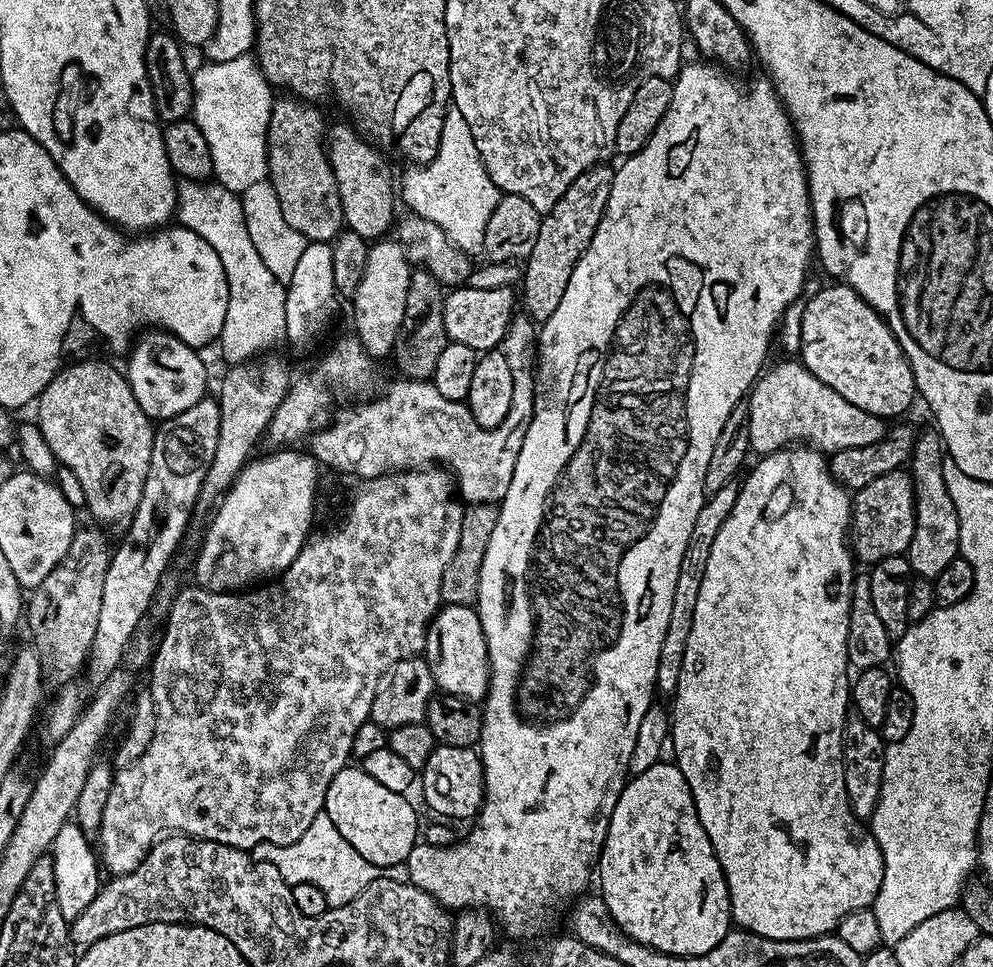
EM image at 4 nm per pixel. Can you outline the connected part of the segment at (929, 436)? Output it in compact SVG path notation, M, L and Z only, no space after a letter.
M934 428L923 430L917 435L915 448L908 463L912 477L913 500L915 502L915 528L907 550L907 558L913 573L921 579L934 580L959 555L960 542L957 511L953 499L946 489L942 477L942 462L944 460L943 441Z

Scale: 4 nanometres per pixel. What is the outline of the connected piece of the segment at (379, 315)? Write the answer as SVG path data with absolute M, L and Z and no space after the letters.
M381 238L369 243L368 253L364 255L364 269L360 275L358 290L350 297L350 304L352 304L352 324L356 327L354 335L373 358L387 357L398 338L398 330L402 326L402 313L406 310L406 290L410 286L413 271L413 265L408 263L404 247L396 238Z

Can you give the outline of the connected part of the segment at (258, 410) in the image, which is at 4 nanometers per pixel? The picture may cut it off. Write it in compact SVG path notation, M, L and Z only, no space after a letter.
M268 354L251 362L231 365L227 369L229 372L220 380L218 446L214 449L214 462L210 462L210 470L206 470L206 478L202 482L198 501L201 509L211 509L217 497L232 487L244 465L253 459L252 451L259 446L260 440L262 444L265 439L274 418L274 410L278 410L282 398L288 393L294 372L288 369L288 364L282 357L274 355L276 354Z

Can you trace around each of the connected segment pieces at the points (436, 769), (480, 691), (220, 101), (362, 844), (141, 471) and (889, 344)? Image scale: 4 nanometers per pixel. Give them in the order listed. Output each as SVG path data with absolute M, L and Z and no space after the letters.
M437 744L426 758L426 766L419 769L418 789L424 795L428 808L437 812L437 817L448 822L471 821L484 805L484 767L476 748L459 748Z
M444 604L428 626L422 656L427 660L430 674L440 692L477 702L487 696L490 678L488 651L480 613L475 607Z
M255 55L230 58L230 62L204 62L200 69L192 72L192 116L198 130L202 130L202 138L206 138L206 146L210 146L215 183L221 184L226 190L241 194L254 182L262 182L267 177L268 127L273 99L273 85L262 74Z
M346 766L334 774L330 786L326 786L324 810L334 822L338 834L366 858L378 870L403 865L410 850L418 843L418 833L422 824L416 821L416 808L405 793L386 790L375 778L370 778L363 767Z
M89 358L87 360L77 360L63 368L60 373L44 388L38 399L35 401L36 408L35 423L39 425L42 437L46 444L56 456L56 461L60 466L74 470L78 477L78 482L82 482L82 494L86 505L86 512L93 516L95 523L100 526L109 526L108 524L127 525L132 517L136 515L136 507L142 498L142 486L146 486L146 474L150 470L150 454L152 453L152 443L156 437L153 421L144 413L144 406L134 398L134 390L130 390L130 382L123 371L120 372L112 364L107 364L104 360Z
M843 282L829 283L829 288L816 292L800 316L799 359L830 390L842 394L875 416L900 418L917 399L912 367L900 344L888 328L884 317L877 314L853 288Z

